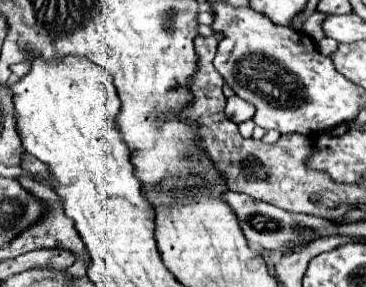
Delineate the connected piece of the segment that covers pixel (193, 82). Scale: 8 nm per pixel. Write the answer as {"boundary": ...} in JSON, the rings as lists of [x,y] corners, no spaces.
{"boundary":[[[212,33],[210,37],[196,35],[194,47],[198,51],[198,71],[194,73],[194,79],[190,79],[190,93],[194,99],[180,111],[180,119],[198,135],[198,151],[212,161],[230,191],[246,193],[258,201],[276,205],[290,213],[308,213],[338,221],[336,183],[326,173],[312,171],[304,165],[304,159],[312,151],[312,143],[306,135],[288,133],[282,135],[274,145],[266,145],[256,139],[244,139],[238,131],[238,125],[224,115],[226,97],[222,93],[222,77],[212,71],[212,59],[216,55],[220,37],[222,33]]]}

